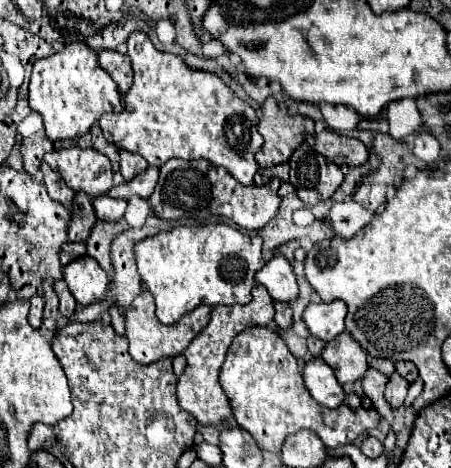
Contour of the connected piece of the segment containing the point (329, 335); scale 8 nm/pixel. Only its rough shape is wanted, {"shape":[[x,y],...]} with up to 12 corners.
{"shape":[[341,301],[311,303],[311,335],[327,343],[345,331]]}

